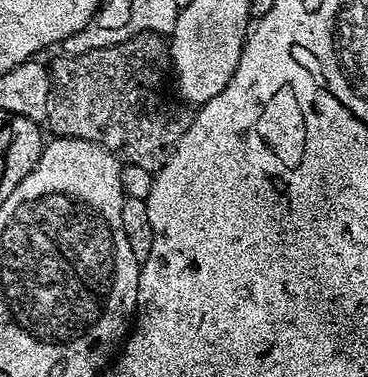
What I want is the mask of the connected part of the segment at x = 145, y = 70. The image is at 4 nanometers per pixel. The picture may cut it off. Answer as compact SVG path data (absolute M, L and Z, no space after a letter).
M143 32L140 36L129 38L120 44L114 44L108 48L98 48L97 50L89 50L85 54L77 54L76 56L58 57L59 61L54 65L50 65L51 73L51 101L49 102L49 110L45 121L46 127L51 127L50 135L55 138L73 138L74 140L84 140L85 142L93 142L100 144L103 148L108 148L112 154L118 154L127 164L136 164L144 167L145 170L152 174L159 172L165 166L165 162L173 154L173 150L179 144L179 140L185 134L185 130L191 125L191 117L193 115L190 107L184 106L182 103L170 104L167 96L163 93L163 83L168 83L169 73L172 71L171 66L171 50L168 41L162 35L154 32Z

